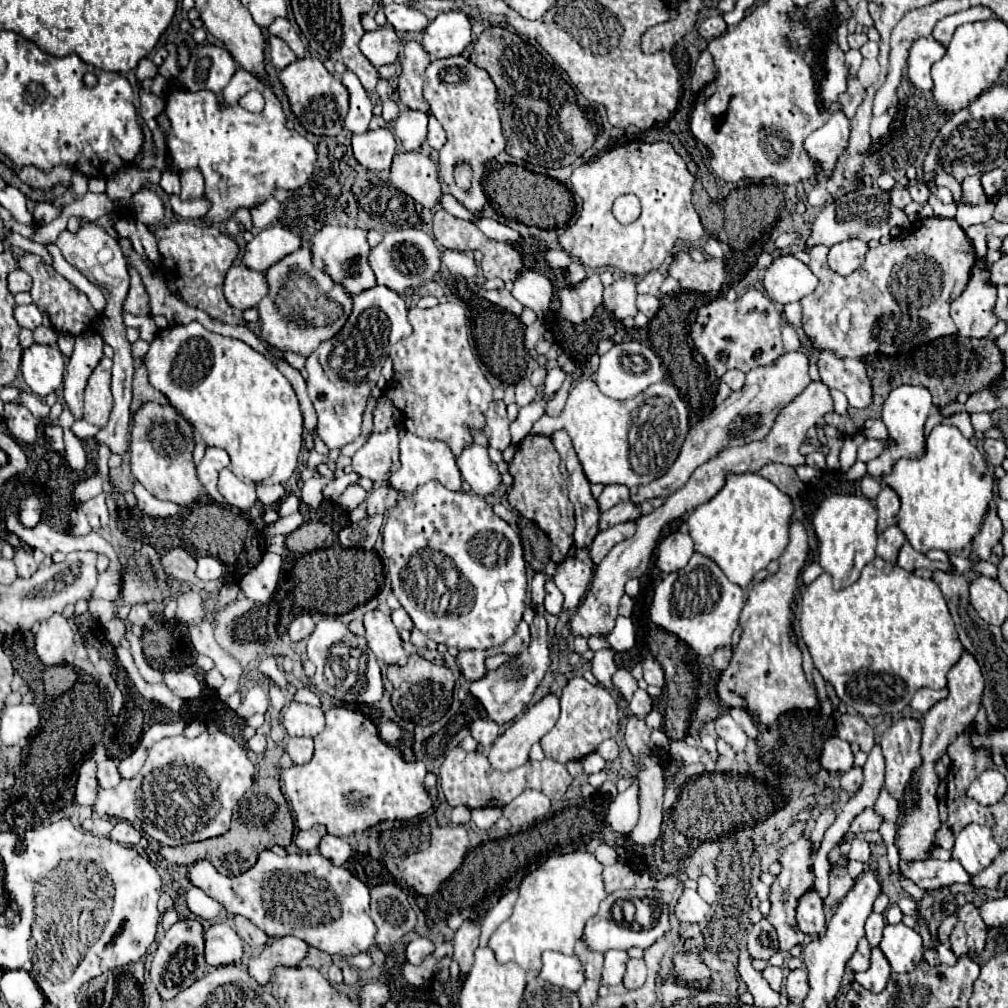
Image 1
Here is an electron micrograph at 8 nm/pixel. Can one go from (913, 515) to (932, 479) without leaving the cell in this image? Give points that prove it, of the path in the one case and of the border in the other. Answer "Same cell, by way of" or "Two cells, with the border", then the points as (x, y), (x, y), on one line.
Same cell, by way of (926, 506)

